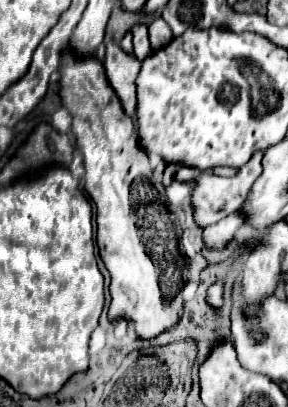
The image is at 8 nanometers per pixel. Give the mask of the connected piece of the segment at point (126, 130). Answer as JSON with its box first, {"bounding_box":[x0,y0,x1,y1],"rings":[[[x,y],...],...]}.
{"bounding_box":[60,50,184,340],"rings":[[[66,50],[62,54],[62,80],[60,80],[60,94],[64,100],[64,106],[70,110],[72,114],[72,132],[76,134],[78,146],[84,154],[84,168],[86,168],[86,176],[84,176],[84,188],[90,194],[90,198],[96,204],[96,244],[98,244],[98,252],[102,262],[106,264],[106,270],[110,272],[110,308],[108,308],[108,320],[110,322],[118,322],[118,320],[132,320],[136,322],[136,336],[140,340],[152,340],[156,336],[160,336],[162,332],[172,330],[182,314],[182,304],[184,300],[166,300],[162,296],[162,288],[160,288],[160,272],[158,266],[150,260],[150,256],[146,254],[146,246],[142,244],[142,230],[136,226],[138,216],[136,210],[132,206],[132,184],[140,178],[140,176],[150,176],[150,162],[146,152],[142,152],[142,148],[138,148],[138,136],[136,136],[136,128],[134,128],[134,120],[122,110],[122,104],[116,96],[116,92],[110,88],[106,74],[104,74],[104,66],[98,58],[94,60],[72,60],[70,56],[66,56]]]}

